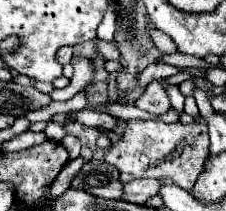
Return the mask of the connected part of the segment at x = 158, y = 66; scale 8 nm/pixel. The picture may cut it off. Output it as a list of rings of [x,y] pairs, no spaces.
[[[154,61],[152,65],[148,65],[142,73],[140,73],[140,85],[144,87],[146,81],[154,81],[154,79],[160,79],[160,77],[170,77],[170,75],[176,75],[178,69],[164,63],[164,61]]]

